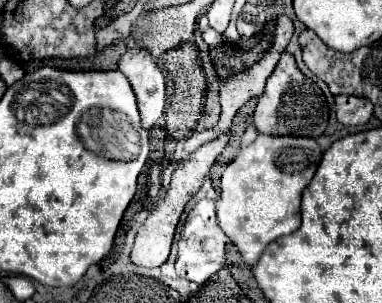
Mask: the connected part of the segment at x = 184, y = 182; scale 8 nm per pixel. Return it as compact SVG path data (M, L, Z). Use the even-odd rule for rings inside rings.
M226 132L224 136L218 136L216 140L212 140L208 144L202 144L194 154L190 154L186 160L178 162L178 166L172 174L172 182L170 182L170 188L168 188L166 196L156 204L156 208L150 212L150 216L146 218L146 222L142 224L142 228L136 234L136 242L134 242L134 248L132 248L132 254L130 254L134 264L146 266L146 268L156 268L156 266L162 266L168 260L174 230L176 230L176 224L180 220L180 214L182 214L184 206L188 204L188 200L200 190L200 186L204 182L204 176L210 172L216 156L228 144L228 138L230 138L230 134Z

